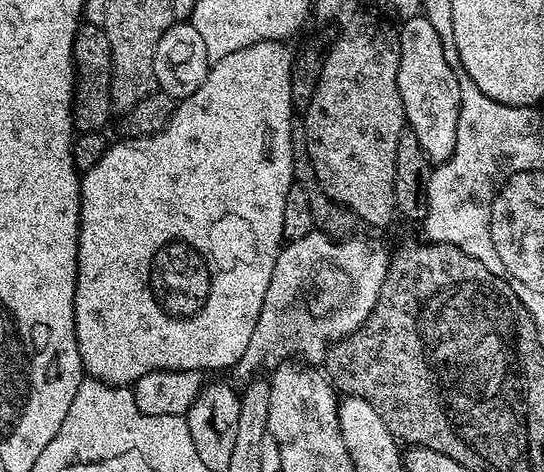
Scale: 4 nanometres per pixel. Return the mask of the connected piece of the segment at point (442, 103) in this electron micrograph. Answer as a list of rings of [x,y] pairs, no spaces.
[[[422,17],[408,18],[403,23],[403,28],[398,28],[397,38],[399,40],[399,96],[403,102],[403,114],[405,116],[406,126],[415,134],[417,141],[421,145],[421,149],[425,149],[428,159],[436,164],[446,163],[450,159],[451,154],[455,152],[455,142],[457,141],[457,125],[459,124],[459,80],[460,76],[455,75],[455,71],[451,68],[449,53],[443,47],[441,37],[437,37],[437,29],[433,29],[433,25],[429,25],[429,21]]]

